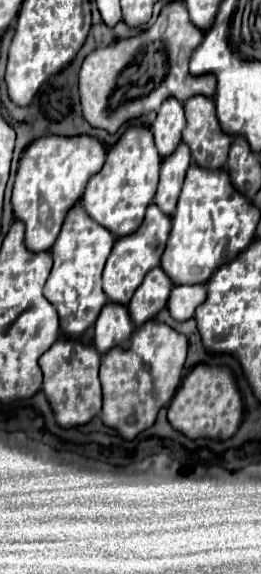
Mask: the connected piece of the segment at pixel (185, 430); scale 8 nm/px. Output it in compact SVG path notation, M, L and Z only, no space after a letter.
M196 365L182 381L178 393L168 407L170 425L188 439L230 439L242 421L242 399L236 389L234 377L226 367Z

